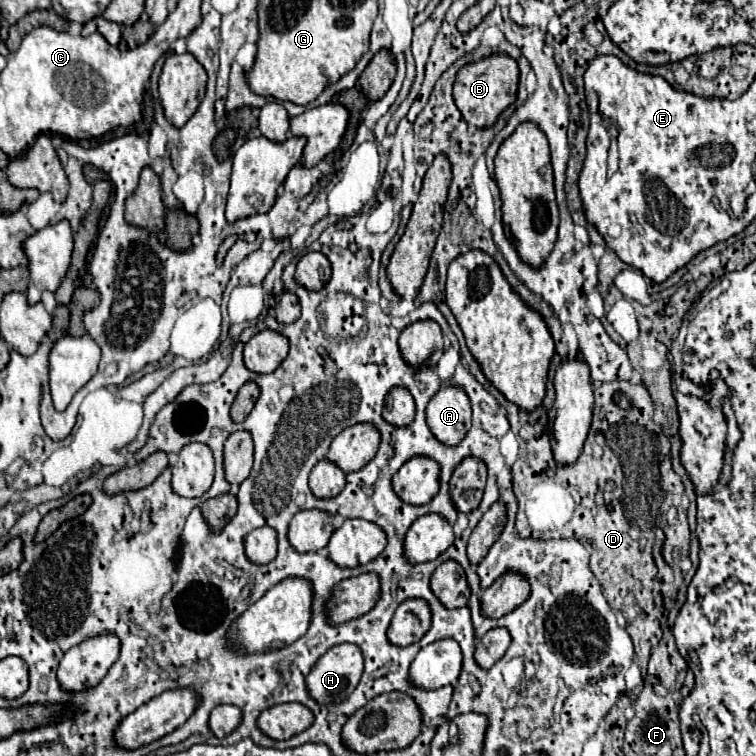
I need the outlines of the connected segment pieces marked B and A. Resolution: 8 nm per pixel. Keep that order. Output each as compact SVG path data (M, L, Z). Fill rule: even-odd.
M490 55L478 63L460 69L454 83L454 101L468 125L478 129L488 129L498 121L500 113L504 113L516 101L518 81L520 81L520 71L512 57Z
M442 387L426 407L426 421L432 435L444 445L458 445L470 431L470 399L460 387Z

